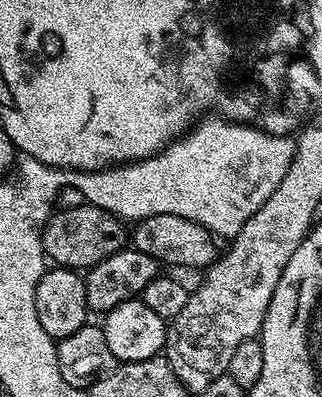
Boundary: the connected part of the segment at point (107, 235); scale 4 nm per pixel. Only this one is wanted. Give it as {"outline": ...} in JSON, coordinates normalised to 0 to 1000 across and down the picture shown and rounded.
{"outline":[[[270,509],[255,519],[165,531],[130,577],[140,647],[165,668],[227,680],[289,675],[304,660],[342,650],[342,640],[370,635],[401,612],[401,605],[404,584],[388,557],[348,534]]]}

